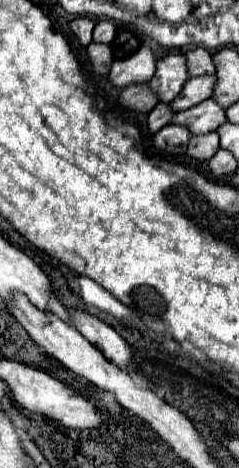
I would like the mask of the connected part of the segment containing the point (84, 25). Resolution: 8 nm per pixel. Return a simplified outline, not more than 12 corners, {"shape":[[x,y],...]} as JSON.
{"shape":[[76,18],[70,22],[72,32],[82,46],[92,42],[94,20]]}

